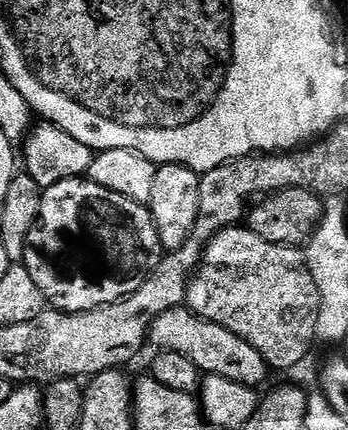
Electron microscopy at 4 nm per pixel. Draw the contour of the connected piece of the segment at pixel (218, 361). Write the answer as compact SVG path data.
M188 307L163 311L163 315L156 317L149 325L147 341L150 346L158 345L156 348L166 353L187 355L187 359L191 359L191 363L195 363L202 374L211 377L261 387L265 376L271 373L271 367L263 359L263 355L259 355L259 351L255 351L255 347L251 347L247 339L227 331L227 327L219 327L219 323L211 323L198 317Z

